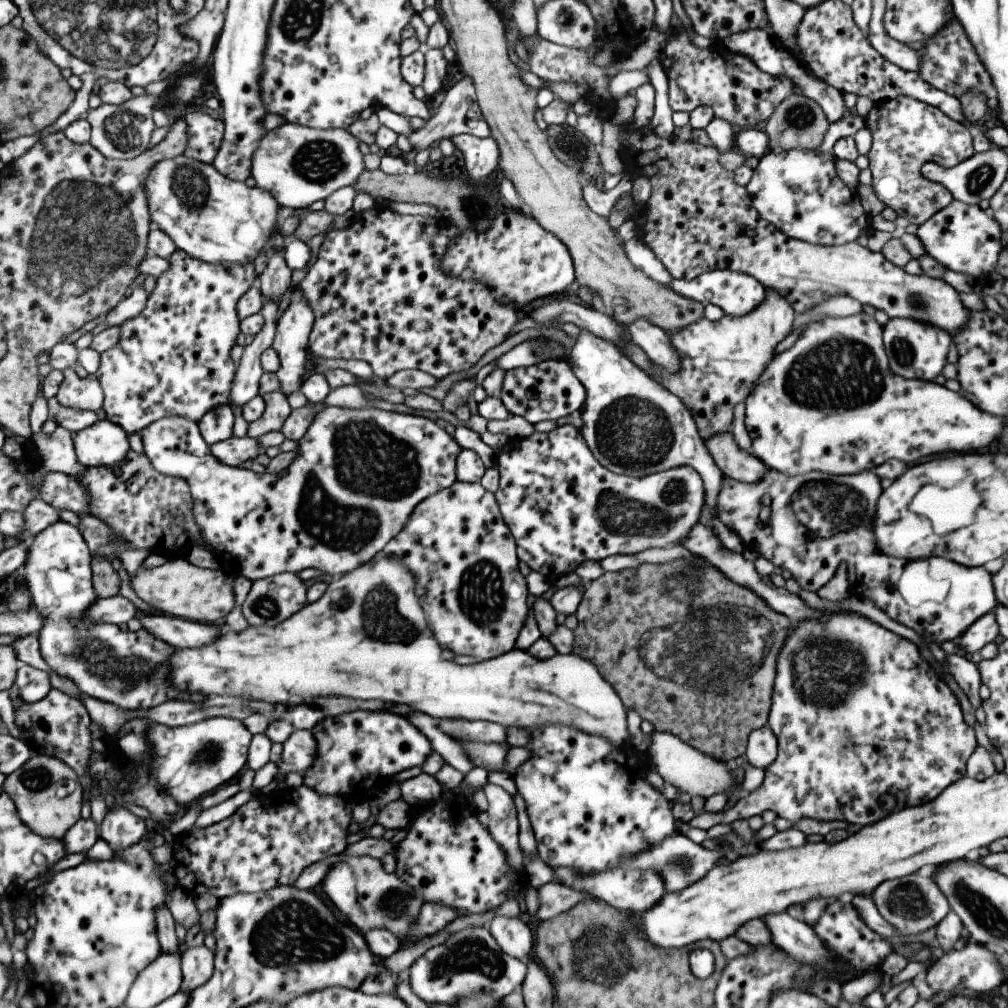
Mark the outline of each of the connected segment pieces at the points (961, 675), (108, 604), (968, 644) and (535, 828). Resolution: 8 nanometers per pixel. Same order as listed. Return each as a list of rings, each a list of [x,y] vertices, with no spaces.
[[[945,655],[945,664],[951,678],[957,683],[957,686],[963,691],[967,697],[973,711],[981,705],[981,700],[978,696],[978,688],[982,685],[980,677],[975,666],[975,661],[966,660],[964,656]]]
[[[117,594],[112,598],[98,599],[92,603],[88,611],[88,621],[118,626],[134,618],[136,611],[137,608],[129,600]]]
[[[990,611],[982,615],[976,622],[973,622],[955,642],[967,652],[977,654],[985,644],[994,641],[997,635],[998,627],[995,616]]]
[[[546,724],[529,727],[529,740],[524,748],[529,751],[529,758],[515,768],[511,774],[516,794],[525,804],[526,816],[528,817],[531,833],[533,834],[538,857],[549,869],[565,868],[574,871],[577,875],[595,875],[604,871],[611,871],[620,866],[620,861],[626,857],[635,857],[640,853],[645,853],[650,847],[660,844],[664,839],[670,838],[676,830],[676,820],[671,814],[671,804],[655,788],[645,780],[646,753],[638,753],[636,748],[629,741],[623,741],[619,747],[610,744],[604,737],[586,734],[577,728],[561,724]]]

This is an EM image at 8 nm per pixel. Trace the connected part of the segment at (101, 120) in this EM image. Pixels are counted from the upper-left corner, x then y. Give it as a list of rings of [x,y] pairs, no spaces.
[[[150,95],[131,96],[119,105],[101,103],[97,108],[91,109],[85,119],[90,127],[88,144],[107,159],[133,159],[139,156],[148,149],[155,129],[151,115],[154,108],[154,97]]]

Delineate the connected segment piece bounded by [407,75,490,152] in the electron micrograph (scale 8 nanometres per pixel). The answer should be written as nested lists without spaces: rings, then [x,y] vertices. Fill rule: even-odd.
[[[466,75],[464,78],[461,78],[459,82],[455,82],[455,84],[446,91],[443,102],[441,102],[441,105],[435,110],[433,116],[430,116],[426,121],[425,126],[419,130],[414,130],[407,139],[411,143],[411,150],[415,149],[417,152],[427,148],[432,142],[435,142],[435,140],[451,139],[453,136],[461,135],[462,133],[480,139],[490,136],[490,129],[485,123],[477,105],[473,82],[471,78],[468,78]]]

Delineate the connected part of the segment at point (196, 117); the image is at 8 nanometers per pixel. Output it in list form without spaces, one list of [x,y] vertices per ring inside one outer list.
[[[191,110],[183,116],[186,146],[182,156],[197,163],[211,165],[222,142],[224,125],[205,112]]]

